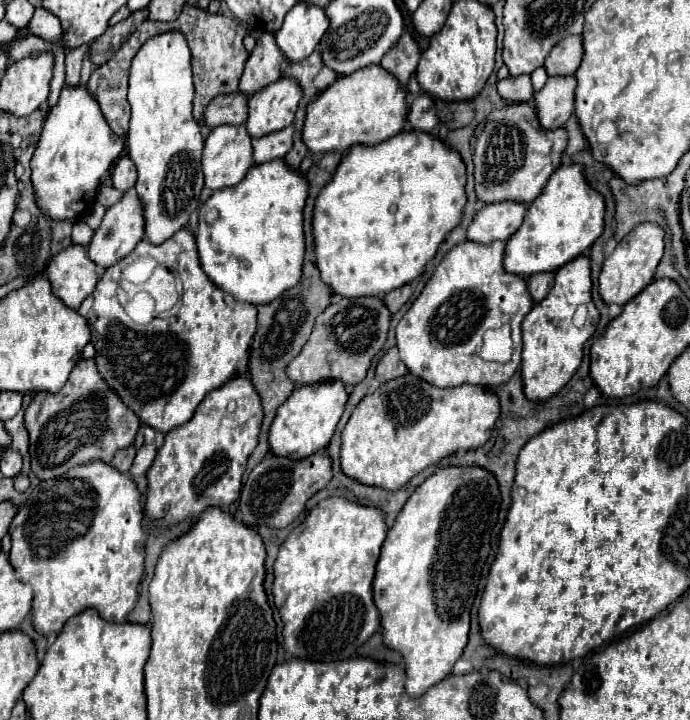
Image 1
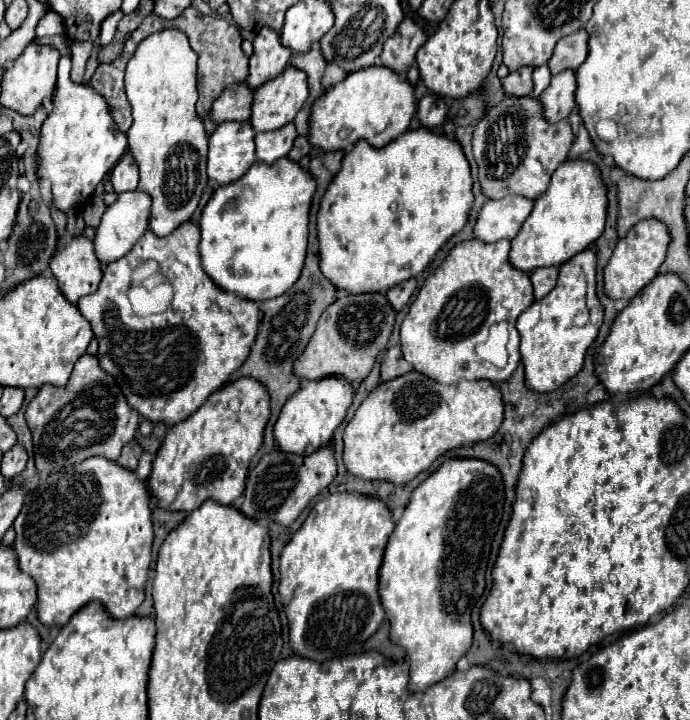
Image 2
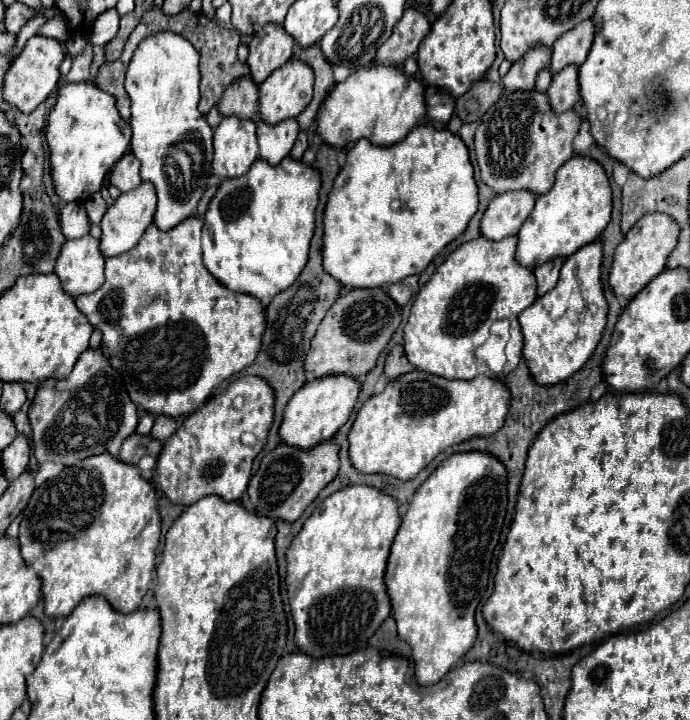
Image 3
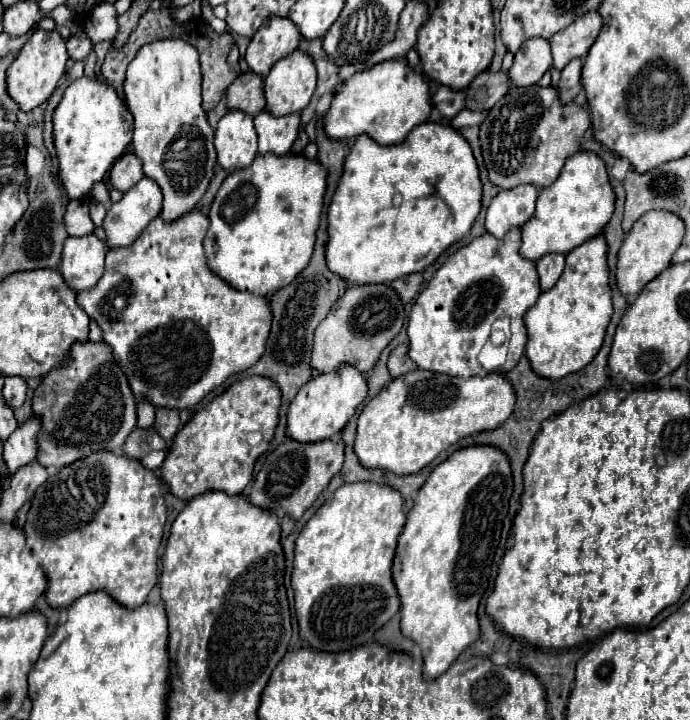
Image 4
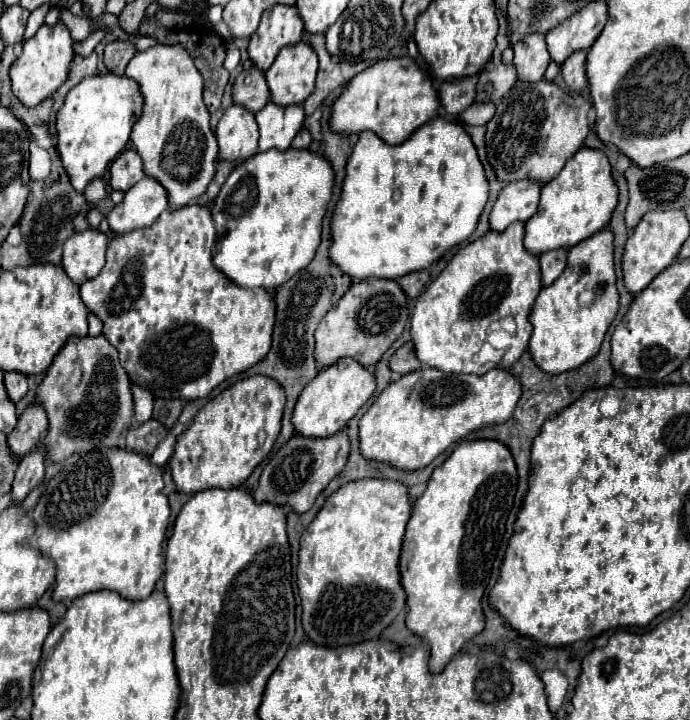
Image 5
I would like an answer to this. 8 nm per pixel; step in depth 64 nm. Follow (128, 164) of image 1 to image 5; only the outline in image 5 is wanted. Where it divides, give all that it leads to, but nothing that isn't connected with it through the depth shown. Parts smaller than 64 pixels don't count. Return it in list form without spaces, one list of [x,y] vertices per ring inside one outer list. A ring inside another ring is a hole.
[[[124,150],[110,166],[110,186],[114,190],[126,192],[130,186],[134,186],[142,178],[144,178],[142,160],[134,150]]]

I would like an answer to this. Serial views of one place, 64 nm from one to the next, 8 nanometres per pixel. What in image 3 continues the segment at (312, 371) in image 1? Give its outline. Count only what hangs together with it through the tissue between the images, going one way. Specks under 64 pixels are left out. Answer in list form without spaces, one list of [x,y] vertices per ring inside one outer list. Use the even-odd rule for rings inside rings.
[[[384,288],[348,290],[332,304],[326,318],[320,322],[312,338],[312,348],[306,354],[304,370],[316,378],[328,374],[348,374],[362,378],[376,366],[380,352],[386,348],[400,322],[402,310]]]

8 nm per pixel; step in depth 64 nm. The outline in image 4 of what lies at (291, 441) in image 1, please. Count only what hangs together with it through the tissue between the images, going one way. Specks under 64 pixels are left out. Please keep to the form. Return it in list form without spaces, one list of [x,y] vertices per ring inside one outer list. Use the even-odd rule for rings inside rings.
[[[350,364],[336,368],[336,372],[312,376],[288,408],[288,436],[300,442],[318,442],[332,438],[346,426],[346,422],[354,416],[356,408],[366,400],[366,396],[368,376],[364,376],[364,372],[356,372],[356,368],[352,368]]]

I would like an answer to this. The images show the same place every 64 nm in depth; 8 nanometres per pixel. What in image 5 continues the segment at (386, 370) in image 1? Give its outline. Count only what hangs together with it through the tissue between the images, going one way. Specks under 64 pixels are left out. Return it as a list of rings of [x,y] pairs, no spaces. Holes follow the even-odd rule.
[[[406,342],[404,346],[400,346],[392,354],[390,368],[392,368],[392,372],[400,372],[400,374],[408,374],[412,370],[420,370],[422,368],[420,360],[416,360],[416,350],[412,348],[412,342]]]

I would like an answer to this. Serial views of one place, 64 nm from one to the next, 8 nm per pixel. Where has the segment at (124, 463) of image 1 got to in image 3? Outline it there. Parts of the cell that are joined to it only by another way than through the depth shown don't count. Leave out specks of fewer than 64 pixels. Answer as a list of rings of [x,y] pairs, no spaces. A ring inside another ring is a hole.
[[[134,432],[132,436],[128,436],[128,440],[124,440],[118,458],[124,460],[124,462],[128,462],[128,464],[138,464],[138,460],[144,454],[158,456],[160,452],[162,452],[162,442],[160,440]]]

